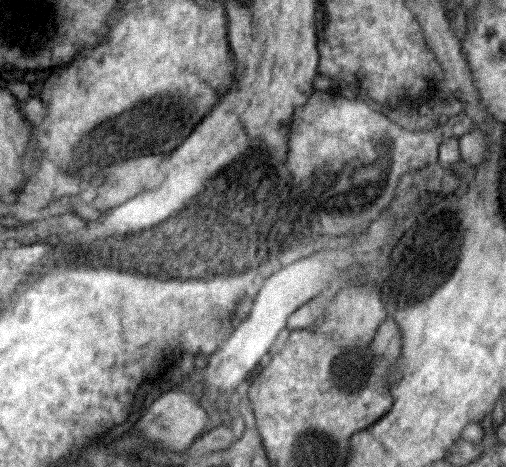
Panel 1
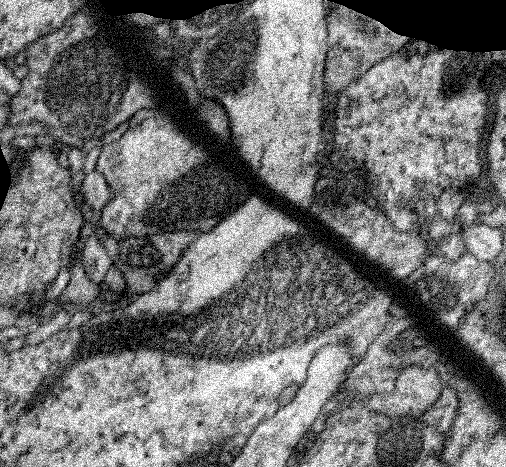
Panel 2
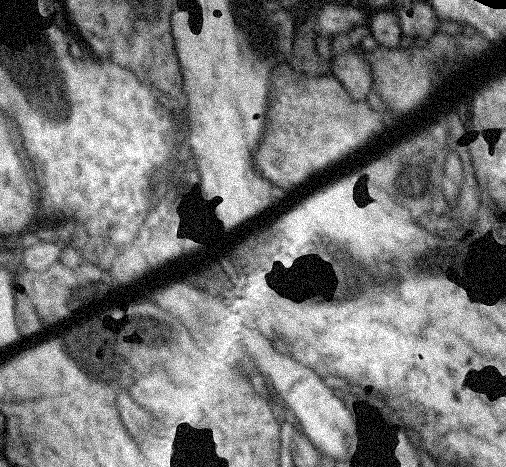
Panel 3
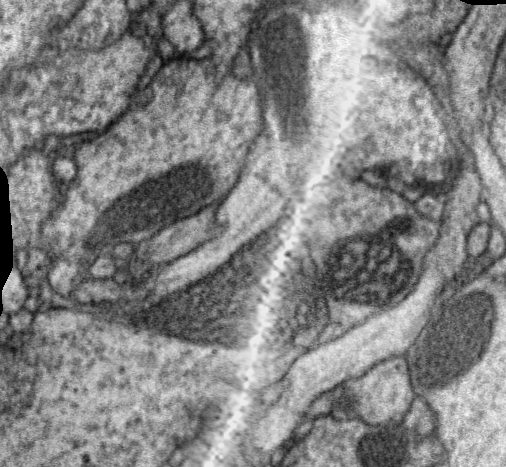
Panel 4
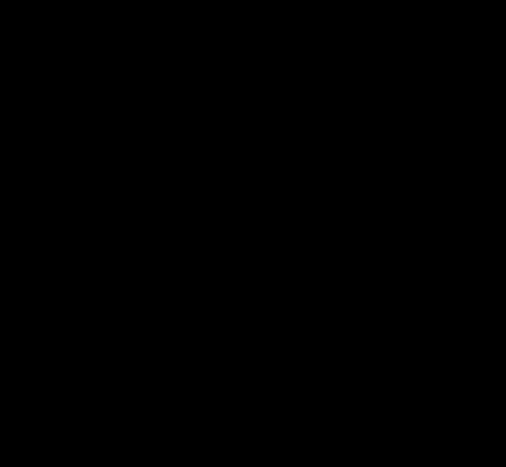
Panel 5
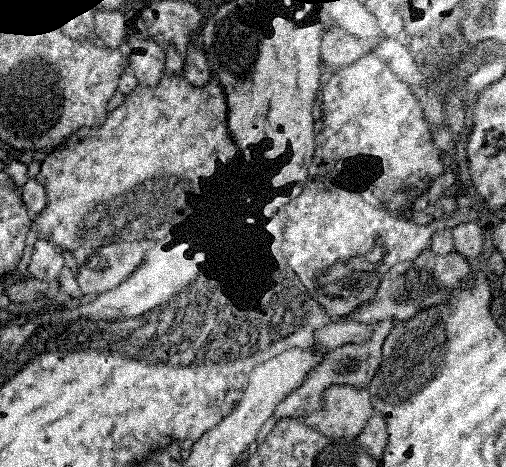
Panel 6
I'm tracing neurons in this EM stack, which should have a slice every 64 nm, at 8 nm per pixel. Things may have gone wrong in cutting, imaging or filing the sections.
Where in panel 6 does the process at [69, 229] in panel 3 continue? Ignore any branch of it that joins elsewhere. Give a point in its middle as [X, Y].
[436, 189]

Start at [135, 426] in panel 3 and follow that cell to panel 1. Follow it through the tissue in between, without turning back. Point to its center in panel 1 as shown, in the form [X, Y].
[386, 342]

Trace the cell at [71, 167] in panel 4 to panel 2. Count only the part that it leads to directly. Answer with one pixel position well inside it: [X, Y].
[95, 192]

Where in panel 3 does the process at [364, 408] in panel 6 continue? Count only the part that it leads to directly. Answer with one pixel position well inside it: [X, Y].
[154, 393]

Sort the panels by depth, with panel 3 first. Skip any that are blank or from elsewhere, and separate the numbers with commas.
3, 2, 6, 1, 4

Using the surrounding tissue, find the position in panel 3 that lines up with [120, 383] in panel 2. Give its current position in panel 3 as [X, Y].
[443, 312]

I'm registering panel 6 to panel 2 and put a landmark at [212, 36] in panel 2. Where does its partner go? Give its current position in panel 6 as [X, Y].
[222, 6]

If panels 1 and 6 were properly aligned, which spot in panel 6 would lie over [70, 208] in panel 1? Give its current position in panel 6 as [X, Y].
[62, 290]

